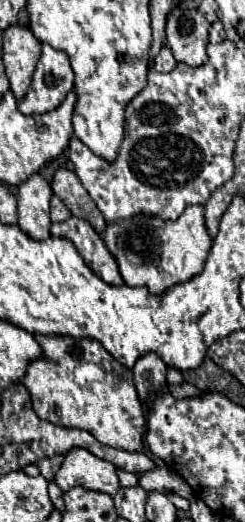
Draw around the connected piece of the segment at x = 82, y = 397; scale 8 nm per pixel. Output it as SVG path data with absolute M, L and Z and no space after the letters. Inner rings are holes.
M36 335L36 341L40 343L44 355L42 359L36 359L28 365L22 383L32 395L32 407L38 417L56 425L90 431L104 445L112 445L124 451L142 451L146 419L136 395L132 371L116 363L116 359L94 339ZM88 361L100 365L108 379L104 379L102 383L92 383L88 389L82 389L74 383L72 371L76 365Z

